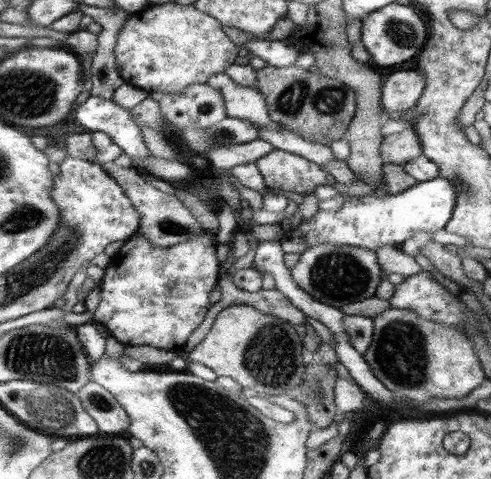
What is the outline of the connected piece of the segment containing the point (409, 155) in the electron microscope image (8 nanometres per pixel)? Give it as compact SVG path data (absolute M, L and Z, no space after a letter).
M414 124L408 125L406 130L385 137L381 147L385 164L405 166L423 154L424 147L418 136Z

